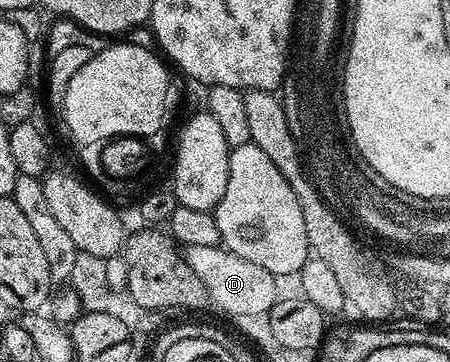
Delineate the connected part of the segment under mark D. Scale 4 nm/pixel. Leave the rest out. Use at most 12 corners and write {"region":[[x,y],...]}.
{"region":[[222,246],[183,249],[211,303],[232,316],[267,315],[278,280]]}

